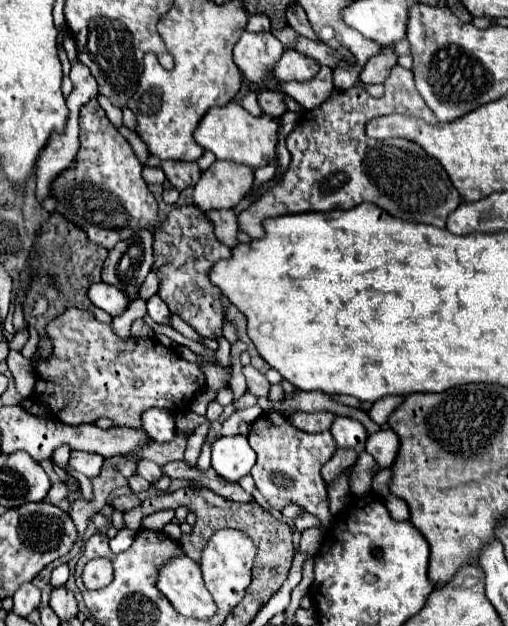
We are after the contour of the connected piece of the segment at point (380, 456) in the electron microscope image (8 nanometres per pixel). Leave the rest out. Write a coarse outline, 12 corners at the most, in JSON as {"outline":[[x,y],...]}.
{"outline":[[391,429],[369,435],[365,451],[379,467],[391,467],[399,437]]}

